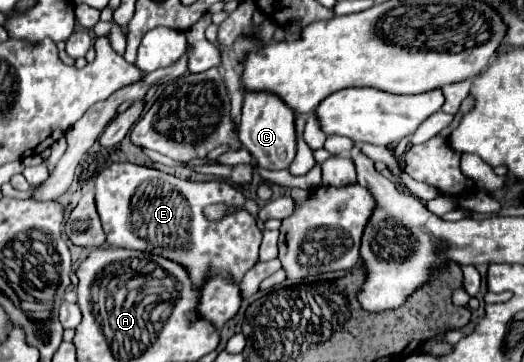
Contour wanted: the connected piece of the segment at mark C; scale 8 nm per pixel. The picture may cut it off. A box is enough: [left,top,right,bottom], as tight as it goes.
[238,91,296,169]

